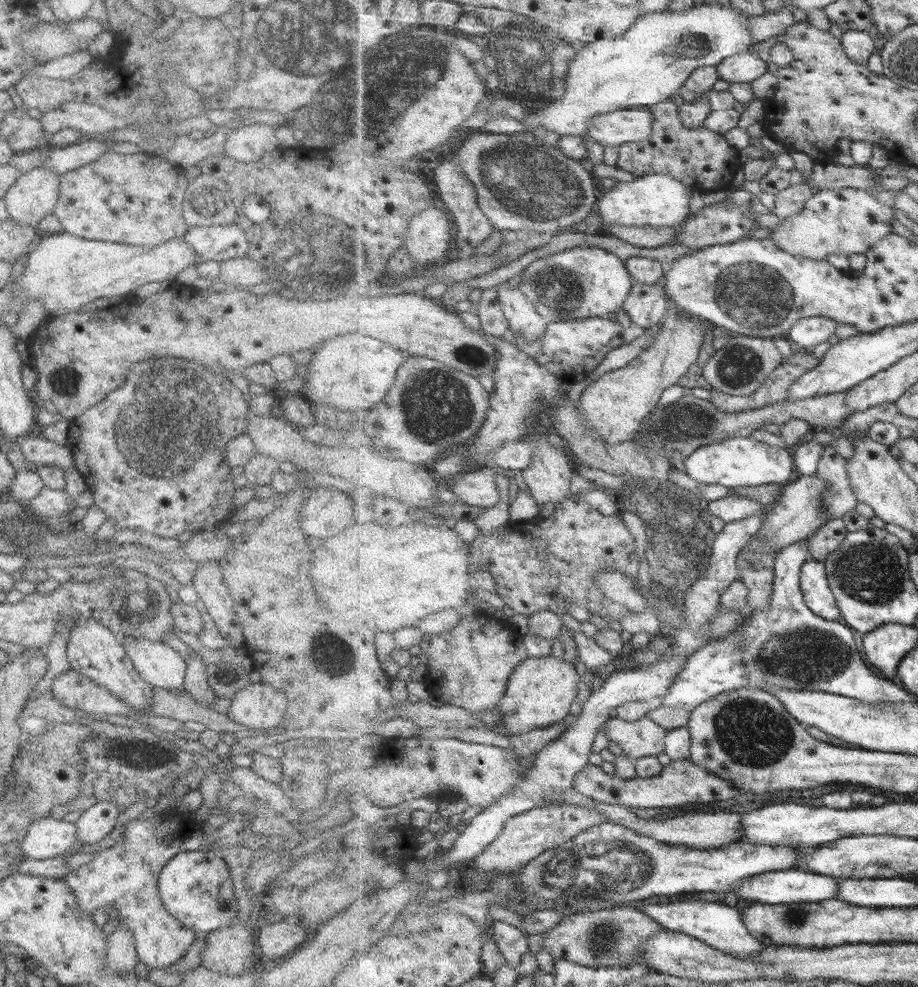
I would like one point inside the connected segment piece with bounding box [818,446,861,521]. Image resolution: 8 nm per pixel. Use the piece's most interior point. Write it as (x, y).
(834, 468)

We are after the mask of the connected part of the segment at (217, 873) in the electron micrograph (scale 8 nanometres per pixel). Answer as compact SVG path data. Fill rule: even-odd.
M214 850L180 851L159 874L158 888L164 908L198 935L237 923L240 904L230 879L230 869Z

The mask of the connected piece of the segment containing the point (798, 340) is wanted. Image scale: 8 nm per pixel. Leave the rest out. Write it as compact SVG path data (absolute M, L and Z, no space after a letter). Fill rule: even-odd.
M827 317L804 318L795 325L787 338L797 349L811 352L818 344L828 342L836 334L838 324Z

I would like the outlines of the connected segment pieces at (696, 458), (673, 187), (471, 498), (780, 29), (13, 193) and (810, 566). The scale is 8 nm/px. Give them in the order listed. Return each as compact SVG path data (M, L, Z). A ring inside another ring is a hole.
M753 436L733 438L699 448L685 461L689 476L698 482L722 484L730 488L764 486L764 484L788 484L799 476L791 448L766 444Z
M652 174L638 177L633 182L618 183L612 191L601 195L598 205L600 216L604 220L605 227L616 224L640 228L684 225L692 212L693 190L690 190L692 187L688 187L689 185L670 174Z
M489 465L456 477L454 482L448 480L445 487L459 497L458 502L468 503L470 508L498 506L502 496L496 483L496 471L496 466Z
M790 8L767 13L750 19L750 30L754 34L755 44L764 43L770 38L782 36L796 24L796 18Z
M43 166L22 173L2 199L9 219L34 228L53 211L59 200L60 176Z
M810 558L802 571L802 586L808 606L816 614L828 620L843 620L844 614L832 590L824 561Z

